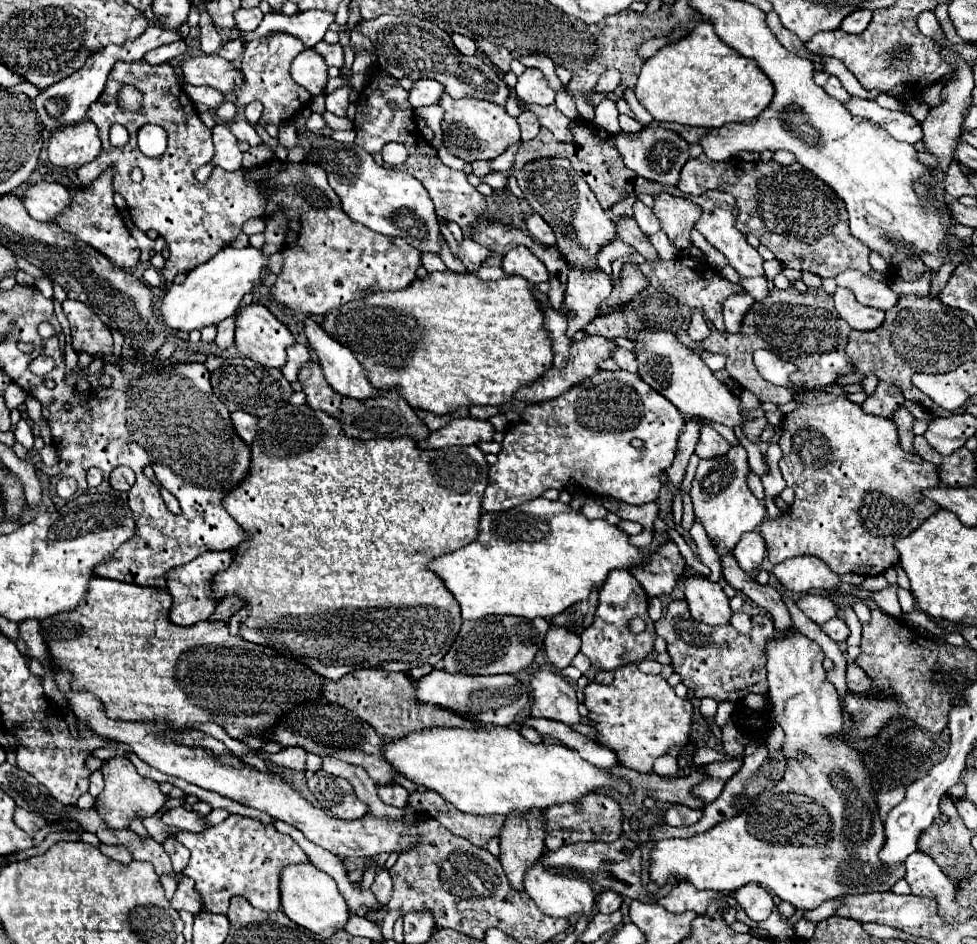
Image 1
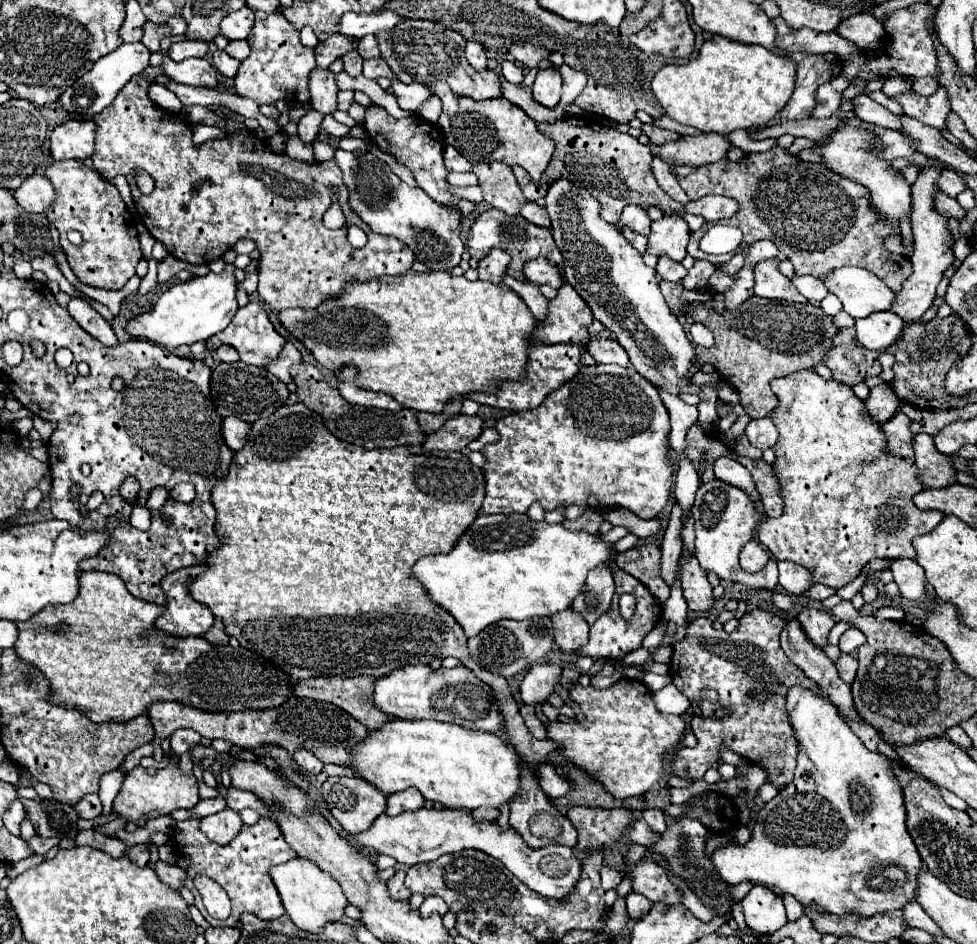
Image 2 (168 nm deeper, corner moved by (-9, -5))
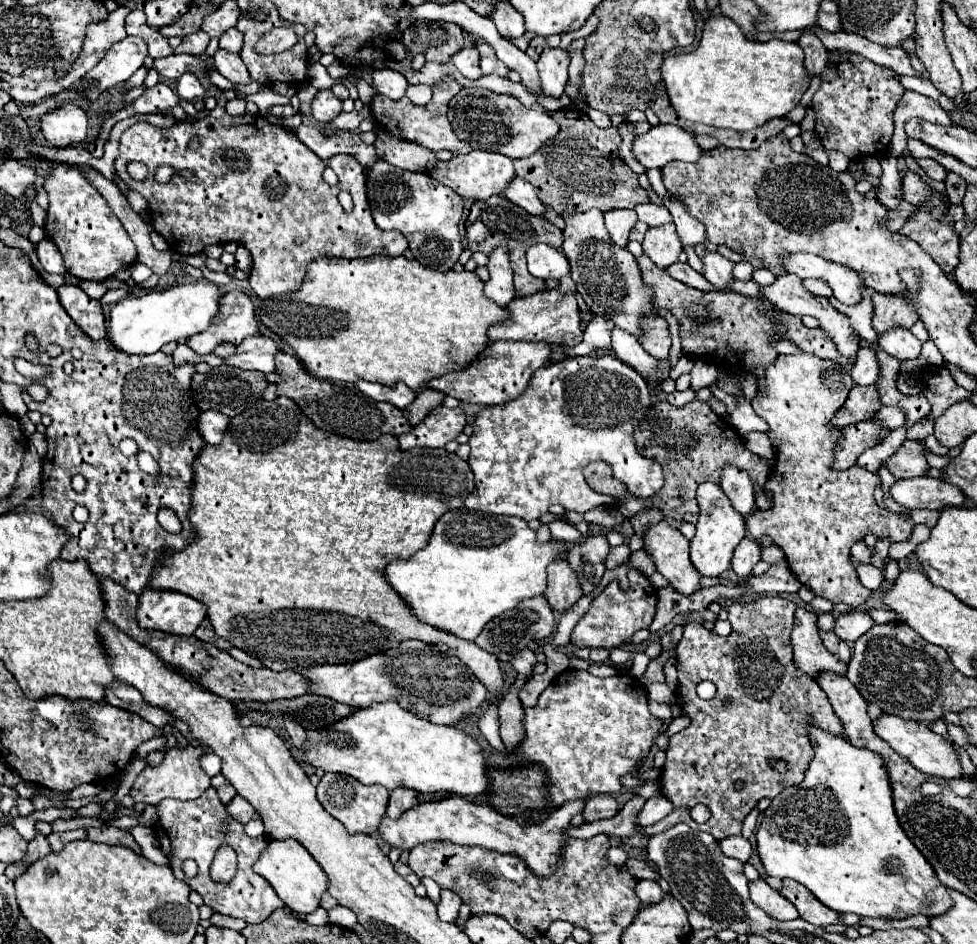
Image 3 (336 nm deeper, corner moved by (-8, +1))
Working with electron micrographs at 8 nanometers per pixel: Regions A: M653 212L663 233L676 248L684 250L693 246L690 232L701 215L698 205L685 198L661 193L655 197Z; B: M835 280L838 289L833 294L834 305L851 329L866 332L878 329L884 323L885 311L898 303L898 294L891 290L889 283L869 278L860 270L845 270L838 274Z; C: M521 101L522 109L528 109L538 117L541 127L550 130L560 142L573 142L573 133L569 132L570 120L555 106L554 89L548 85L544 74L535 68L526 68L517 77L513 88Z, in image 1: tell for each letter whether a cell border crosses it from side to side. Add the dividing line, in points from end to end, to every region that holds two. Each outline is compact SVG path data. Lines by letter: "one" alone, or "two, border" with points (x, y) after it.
A: one
B: two, border (838, 287), (847, 288), (864, 305), (870, 305), (884, 311)
C: two, border (521, 103), (542, 106), (554, 104)

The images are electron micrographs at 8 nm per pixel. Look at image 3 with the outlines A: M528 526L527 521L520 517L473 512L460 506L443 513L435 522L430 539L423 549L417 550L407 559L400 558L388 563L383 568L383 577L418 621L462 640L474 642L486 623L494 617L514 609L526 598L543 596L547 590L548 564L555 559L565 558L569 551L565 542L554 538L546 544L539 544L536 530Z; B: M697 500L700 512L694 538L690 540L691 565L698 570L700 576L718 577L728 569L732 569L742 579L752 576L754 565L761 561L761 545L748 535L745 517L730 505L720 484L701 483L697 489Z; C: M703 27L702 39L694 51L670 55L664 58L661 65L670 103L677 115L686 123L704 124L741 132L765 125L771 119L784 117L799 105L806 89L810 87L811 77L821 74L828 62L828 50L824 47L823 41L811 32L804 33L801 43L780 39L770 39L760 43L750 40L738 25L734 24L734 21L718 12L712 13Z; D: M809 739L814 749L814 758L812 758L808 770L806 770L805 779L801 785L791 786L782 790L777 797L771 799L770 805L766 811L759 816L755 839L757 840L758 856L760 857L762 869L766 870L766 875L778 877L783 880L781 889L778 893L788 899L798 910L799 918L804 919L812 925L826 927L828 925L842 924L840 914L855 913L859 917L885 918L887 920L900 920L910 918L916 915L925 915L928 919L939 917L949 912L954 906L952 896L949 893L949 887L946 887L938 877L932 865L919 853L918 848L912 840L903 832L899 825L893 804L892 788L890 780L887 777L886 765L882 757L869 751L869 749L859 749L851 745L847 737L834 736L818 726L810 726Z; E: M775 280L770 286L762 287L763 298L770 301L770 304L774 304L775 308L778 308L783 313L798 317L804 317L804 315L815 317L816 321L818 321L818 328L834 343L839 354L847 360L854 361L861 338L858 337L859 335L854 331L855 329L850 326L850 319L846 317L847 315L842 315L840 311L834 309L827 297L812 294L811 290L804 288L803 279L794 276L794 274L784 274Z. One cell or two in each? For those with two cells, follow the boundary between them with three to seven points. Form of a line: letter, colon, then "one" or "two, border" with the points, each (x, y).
A: one
B: two, border (747, 534), (732, 553), (730, 560), (731, 568)
C: two, border (801, 42), (801, 49), (804, 54), (803, 65), (811, 76)
D: two, border (783, 880), (785, 878), (792, 878), (800, 882), (828, 908), (833, 909), (839, 914)
E: one

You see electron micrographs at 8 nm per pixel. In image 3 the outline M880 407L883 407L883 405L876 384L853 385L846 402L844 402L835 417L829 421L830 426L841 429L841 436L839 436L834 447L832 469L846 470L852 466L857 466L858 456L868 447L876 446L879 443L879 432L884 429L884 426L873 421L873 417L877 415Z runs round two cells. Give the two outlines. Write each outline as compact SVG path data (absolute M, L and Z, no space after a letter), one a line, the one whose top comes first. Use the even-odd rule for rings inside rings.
M855 384L842 408L829 421L829 425L842 430L847 425L873 420L880 407L883 405L876 384Z
M873 420L860 421L844 427L834 447L832 469L846 470L857 466L858 456L868 447L879 443L879 432L883 429L882 424Z

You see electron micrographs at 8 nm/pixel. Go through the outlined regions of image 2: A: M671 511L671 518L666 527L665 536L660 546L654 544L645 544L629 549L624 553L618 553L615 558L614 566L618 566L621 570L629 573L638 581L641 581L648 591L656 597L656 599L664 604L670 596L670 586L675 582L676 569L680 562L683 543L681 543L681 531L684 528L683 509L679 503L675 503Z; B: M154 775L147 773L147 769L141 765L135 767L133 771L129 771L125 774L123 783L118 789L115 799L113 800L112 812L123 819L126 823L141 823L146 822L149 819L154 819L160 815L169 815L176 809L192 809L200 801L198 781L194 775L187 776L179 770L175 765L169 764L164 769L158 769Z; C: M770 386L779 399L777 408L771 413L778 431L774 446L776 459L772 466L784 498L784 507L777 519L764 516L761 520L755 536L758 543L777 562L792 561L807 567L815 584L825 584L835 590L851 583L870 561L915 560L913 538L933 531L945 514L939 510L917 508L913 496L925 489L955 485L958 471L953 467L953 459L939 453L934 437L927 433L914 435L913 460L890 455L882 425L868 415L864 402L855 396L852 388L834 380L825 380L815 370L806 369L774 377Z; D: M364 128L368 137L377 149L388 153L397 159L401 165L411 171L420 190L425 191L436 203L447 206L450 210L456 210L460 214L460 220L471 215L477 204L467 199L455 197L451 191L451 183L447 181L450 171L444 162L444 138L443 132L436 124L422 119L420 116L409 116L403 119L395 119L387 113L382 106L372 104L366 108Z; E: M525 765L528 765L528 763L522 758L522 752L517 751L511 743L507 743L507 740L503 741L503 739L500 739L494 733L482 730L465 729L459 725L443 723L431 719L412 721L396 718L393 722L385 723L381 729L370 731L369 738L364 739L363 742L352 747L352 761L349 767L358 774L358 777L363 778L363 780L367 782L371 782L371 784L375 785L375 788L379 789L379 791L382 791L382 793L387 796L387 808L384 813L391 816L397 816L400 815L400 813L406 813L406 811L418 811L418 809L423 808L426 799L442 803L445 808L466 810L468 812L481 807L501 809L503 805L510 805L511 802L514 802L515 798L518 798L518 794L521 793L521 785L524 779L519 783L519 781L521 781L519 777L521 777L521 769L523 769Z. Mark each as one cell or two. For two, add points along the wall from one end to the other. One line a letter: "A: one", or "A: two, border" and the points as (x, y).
A: two, border (660, 546), (659, 571), (662, 578), (670, 585)
B: one
C: two, border (913, 460), (918, 471), (918, 478), (928, 488)
D: one
E: two, border (387, 796), (398, 790), (413, 787), (425, 799)

